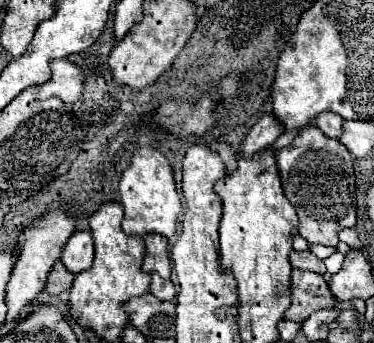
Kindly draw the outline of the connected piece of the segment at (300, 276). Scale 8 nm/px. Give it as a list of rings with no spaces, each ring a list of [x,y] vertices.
[[[292,269],[290,277],[290,307],[284,313],[288,321],[306,321],[314,311],[332,309],[334,295],[324,283],[322,275],[302,269]]]

